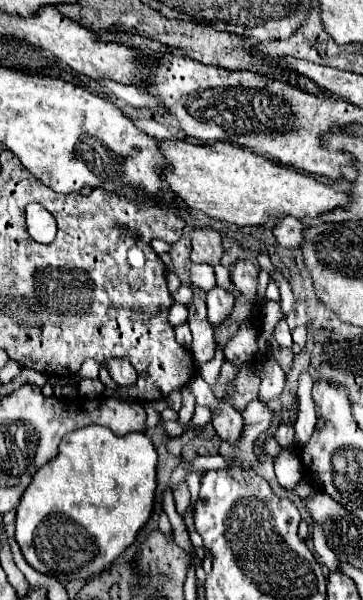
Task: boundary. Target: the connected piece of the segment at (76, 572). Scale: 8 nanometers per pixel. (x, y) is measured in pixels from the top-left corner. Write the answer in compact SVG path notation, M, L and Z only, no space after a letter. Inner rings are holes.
M90 425L66 433L58 455L42 465L16 507L16 543L40 573L68 583L108 567L148 521L154 507L156 451L142 433L116 437L108 427Z

